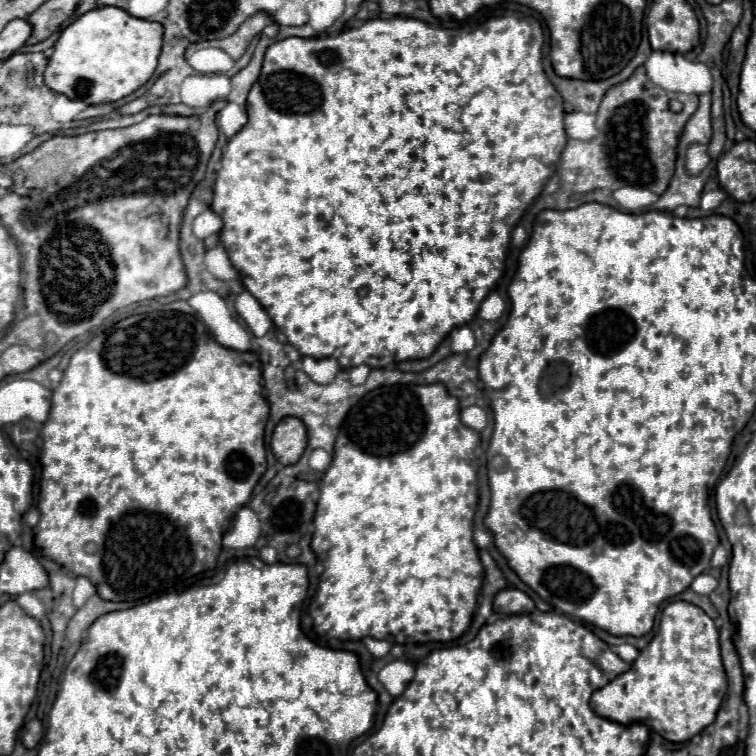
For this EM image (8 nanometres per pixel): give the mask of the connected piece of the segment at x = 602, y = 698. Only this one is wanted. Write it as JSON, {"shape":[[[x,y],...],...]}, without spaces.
{"shape":[[[672,601],[662,611],[660,631],[640,651],[630,671],[598,689],[590,705],[604,719],[622,725],[644,723],[664,739],[684,743],[714,723],[724,695],[726,675],[714,621],[692,603]]]}

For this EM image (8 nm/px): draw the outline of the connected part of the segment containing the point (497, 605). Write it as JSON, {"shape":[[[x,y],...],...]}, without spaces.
{"shape":[[[502,589],[498,591],[498,595],[494,597],[494,611],[498,609],[498,613],[508,613],[508,615],[524,615],[524,613],[534,613],[534,601],[530,599],[530,595],[526,595],[520,589]]]}

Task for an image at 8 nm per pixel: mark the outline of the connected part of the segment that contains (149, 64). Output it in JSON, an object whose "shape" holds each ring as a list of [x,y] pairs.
{"shape":[[[100,7],[84,13],[78,17],[74,23],[70,23],[54,43],[54,53],[48,59],[48,67],[44,71],[46,85],[56,91],[66,95],[68,99],[74,101],[84,101],[86,105],[102,105],[102,103],[114,103],[136,89],[140,89],[154,73],[156,61],[162,49],[162,25],[146,19],[132,17],[124,9],[118,7]]]}

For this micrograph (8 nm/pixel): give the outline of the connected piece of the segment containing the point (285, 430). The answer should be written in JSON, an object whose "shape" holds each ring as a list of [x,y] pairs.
{"shape":[[[284,417],[274,429],[270,449],[282,465],[296,463],[308,445],[308,433],[300,419]]]}

